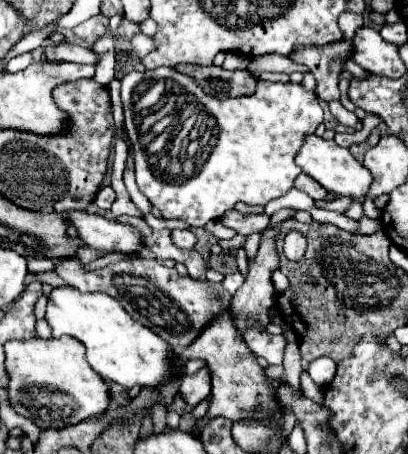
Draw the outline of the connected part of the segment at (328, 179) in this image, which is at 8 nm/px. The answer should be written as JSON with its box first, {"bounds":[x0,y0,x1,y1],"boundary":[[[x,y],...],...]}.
{"bounds":[295,136,373,202],"boundary":[[[307,136],[305,144],[301,146],[295,162],[301,166],[301,170],[311,176],[313,180],[317,180],[327,192],[333,192],[335,196],[347,196],[353,200],[363,202],[367,196],[367,190],[373,182],[371,172],[353,158],[353,154],[347,148],[341,148],[335,144],[335,140],[323,140],[319,136]]]}

